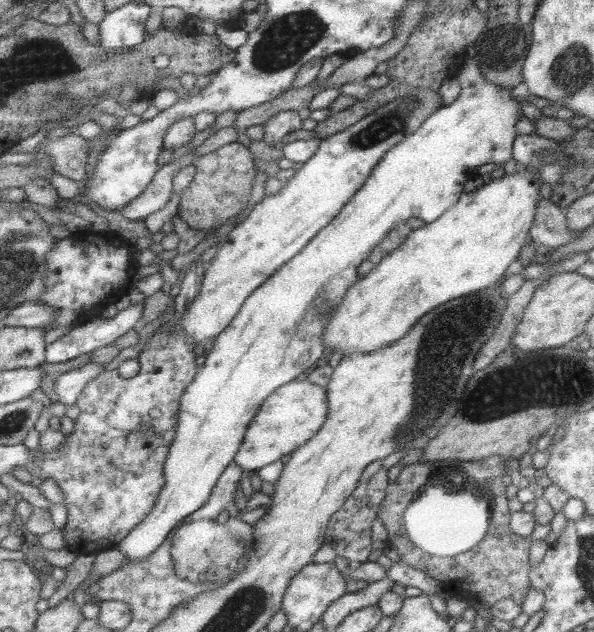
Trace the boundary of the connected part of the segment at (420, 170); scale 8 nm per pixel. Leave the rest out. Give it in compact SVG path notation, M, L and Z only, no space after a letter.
M466 57L464 62L463 68L454 78L461 87L457 99L448 106L441 105L417 130L391 148L346 208L298 256L287 261L253 292L230 326L217 336L195 381L183 393L177 436L165 465L167 483L147 519L117 546L125 554L125 564L137 565L153 555L183 520L207 504L219 478L227 470L227 466L234 462L243 446L251 421L269 395L273 395L284 384L299 378L303 372L309 372L325 354L325 344L321 338L325 334L325 326L331 320L331 314L343 302L347 290L359 280L359 267L371 257L387 235L401 227L409 218L419 218L426 224L434 222L463 193L465 172L481 164L502 164L512 159L512 147L517 134L516 115L521 103L511 98L511 88L497 87L488 82L476 67L474 58Z

